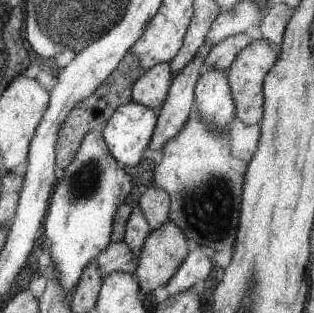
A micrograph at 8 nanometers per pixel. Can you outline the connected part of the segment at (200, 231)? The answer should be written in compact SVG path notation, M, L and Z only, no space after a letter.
M205 68L197 81L194 115L176 137L168 140L163 149L161 163L152 167L155 187L165 191L170 198L169 219L197 244L210 247L210 251L233 251L242 209L242 185L249 163L233 154L230 129L237 121L237 104L234 102L229 77L217 68Z

